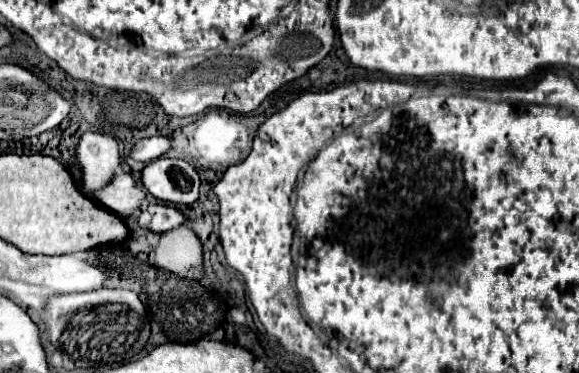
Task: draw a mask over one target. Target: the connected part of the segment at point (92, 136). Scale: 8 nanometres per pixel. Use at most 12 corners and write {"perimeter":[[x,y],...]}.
{"perimeter":[[85,132],[77,144],[83,188],[111,184],[121,166],[111,134]]}

